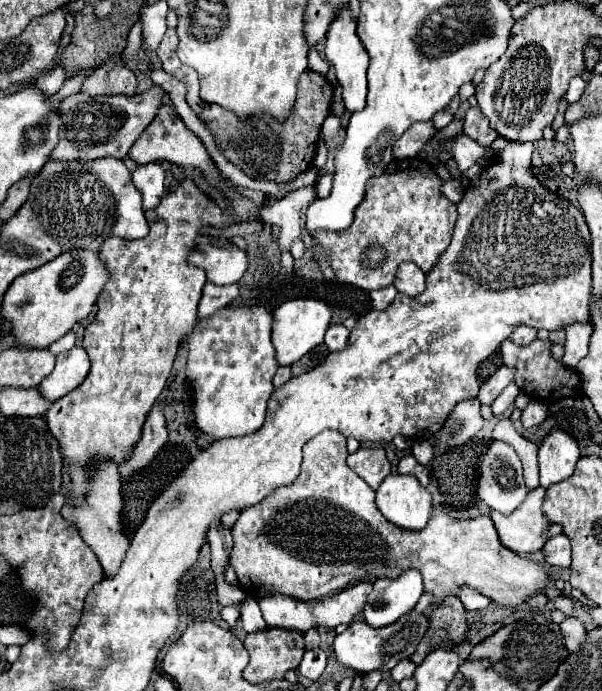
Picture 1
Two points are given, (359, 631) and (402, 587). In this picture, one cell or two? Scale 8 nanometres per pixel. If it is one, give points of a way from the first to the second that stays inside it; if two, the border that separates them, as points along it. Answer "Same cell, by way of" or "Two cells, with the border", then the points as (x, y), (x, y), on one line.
Two cells, with the border (363, 621), (371, 626), (371, 628), (384, 628), (394, 624), (399, 618), (415, 609)

